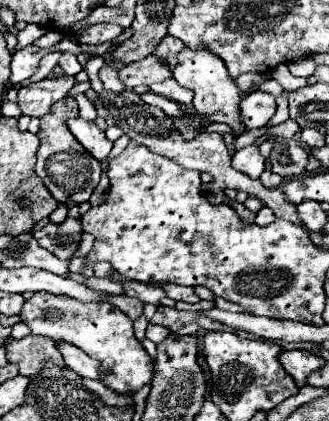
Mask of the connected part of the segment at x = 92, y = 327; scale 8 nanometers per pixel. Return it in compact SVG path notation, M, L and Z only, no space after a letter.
M38 292L26 300L20 316L22 322L32 328L32 334L48 336L56 342L66 340L84 350L90 358L100 360L100 380L116 394L134 394L154 376L152 358L136 340L132 320L110 302L80 302L68 296Z

